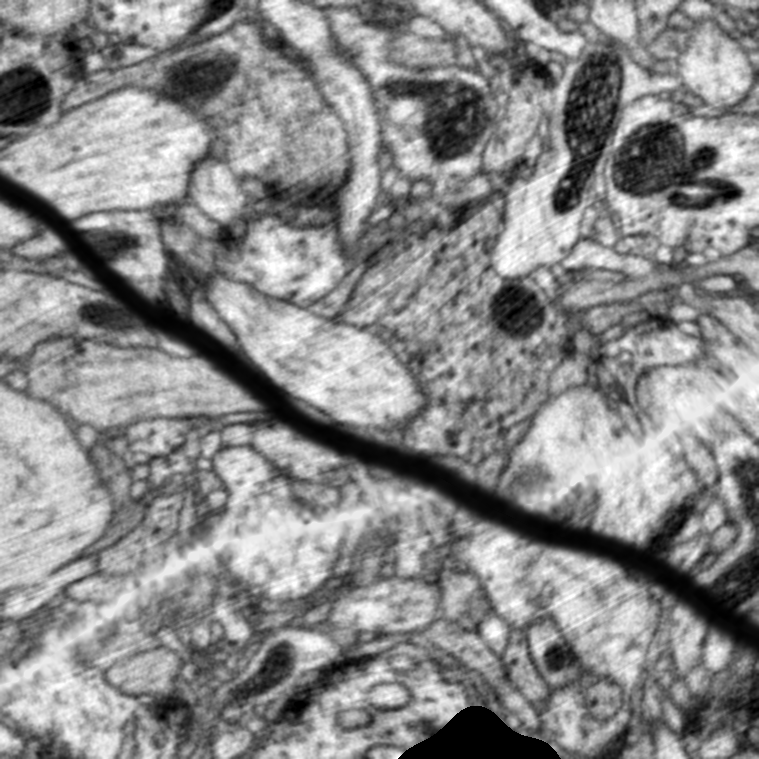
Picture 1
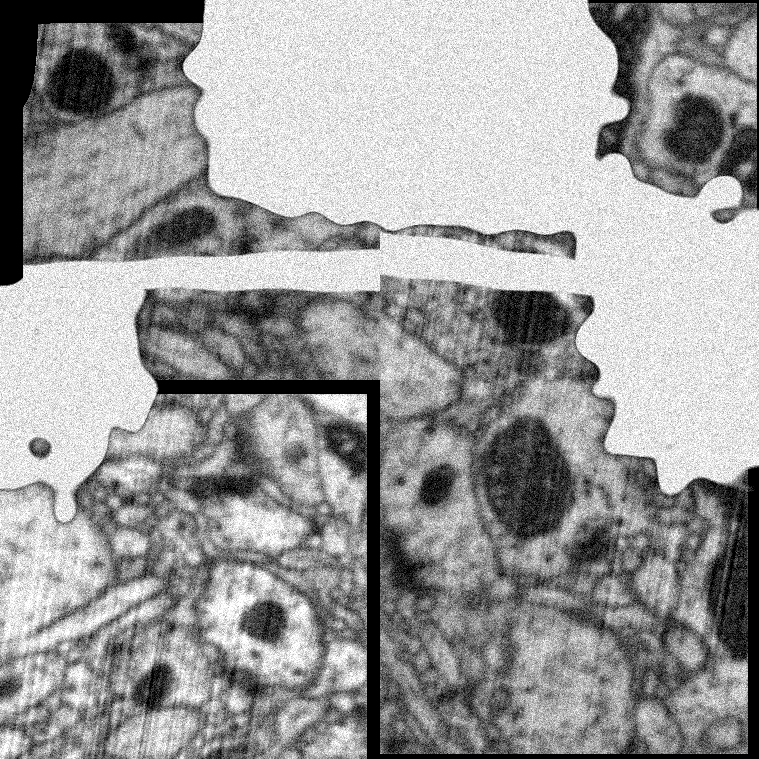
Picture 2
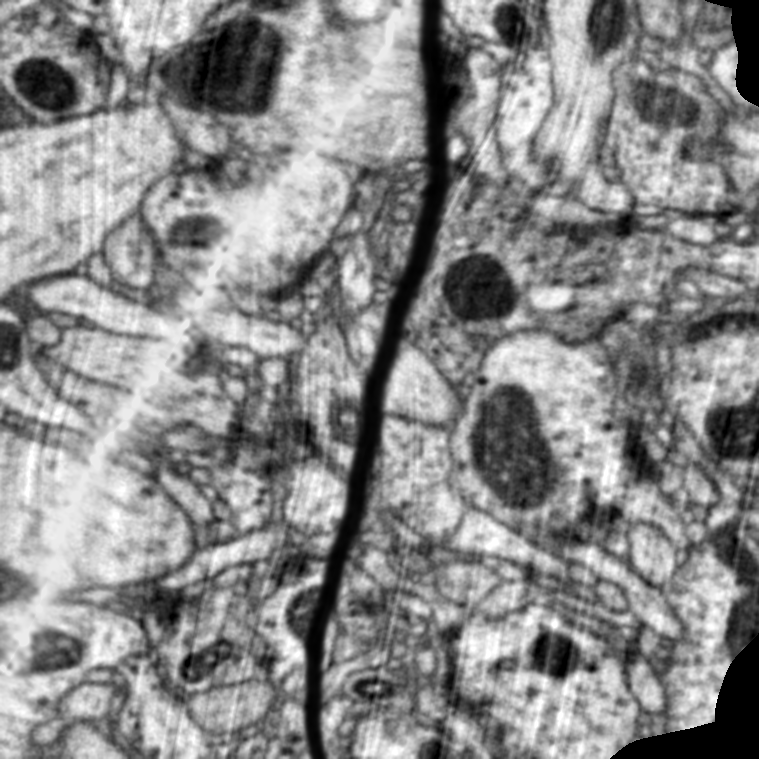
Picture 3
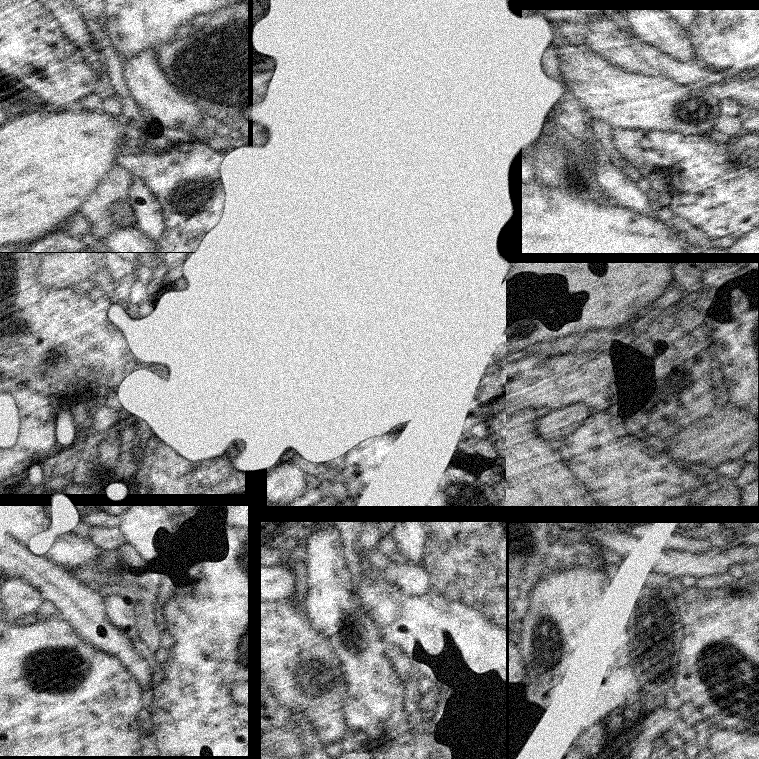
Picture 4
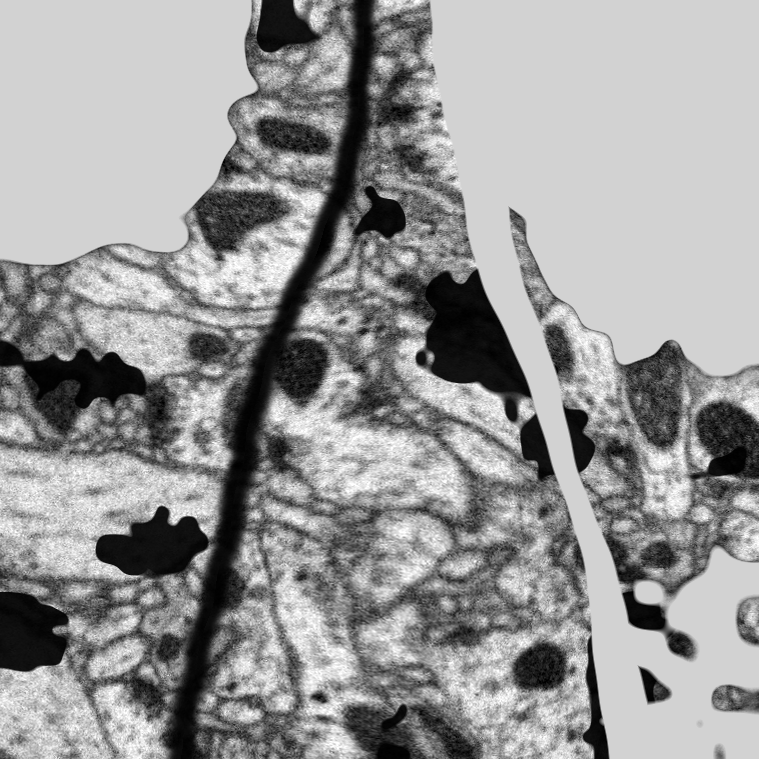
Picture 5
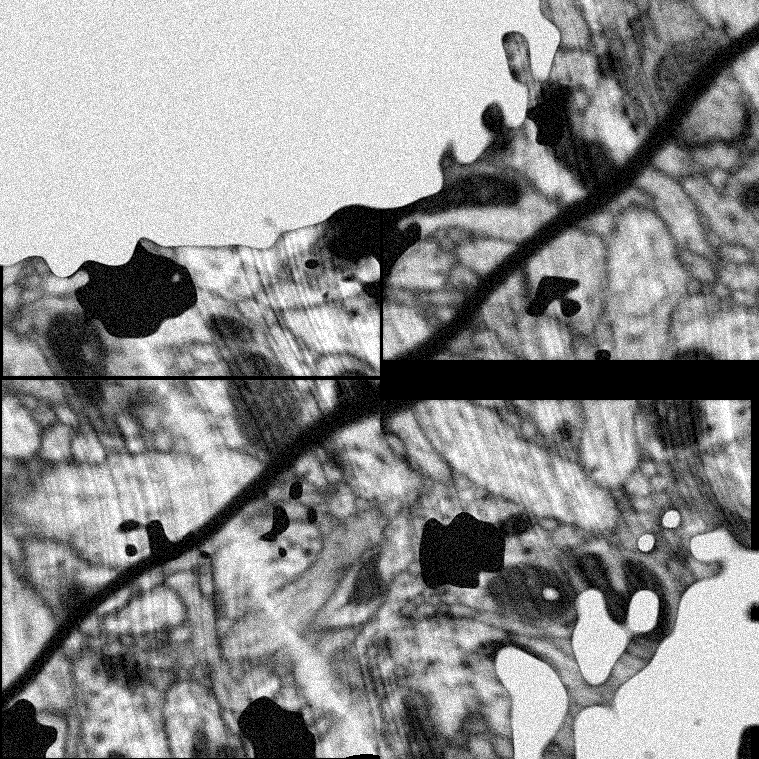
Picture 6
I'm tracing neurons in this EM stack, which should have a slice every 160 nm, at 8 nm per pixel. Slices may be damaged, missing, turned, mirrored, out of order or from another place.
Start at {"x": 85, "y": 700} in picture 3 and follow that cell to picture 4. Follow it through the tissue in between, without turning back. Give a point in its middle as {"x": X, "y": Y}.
{"x": 561, "y": 421}

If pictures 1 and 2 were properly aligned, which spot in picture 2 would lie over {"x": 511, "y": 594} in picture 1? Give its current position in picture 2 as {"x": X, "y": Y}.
{"x": 459, "y": 634}

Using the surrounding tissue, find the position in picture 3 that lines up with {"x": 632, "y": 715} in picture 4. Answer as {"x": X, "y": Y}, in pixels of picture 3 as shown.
{"x": 606, "y": 453}

